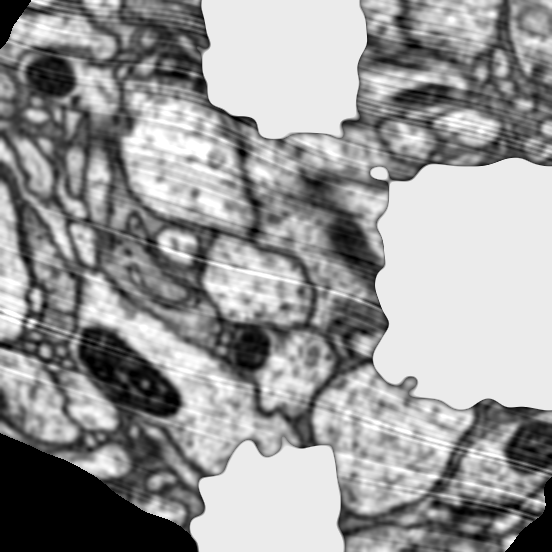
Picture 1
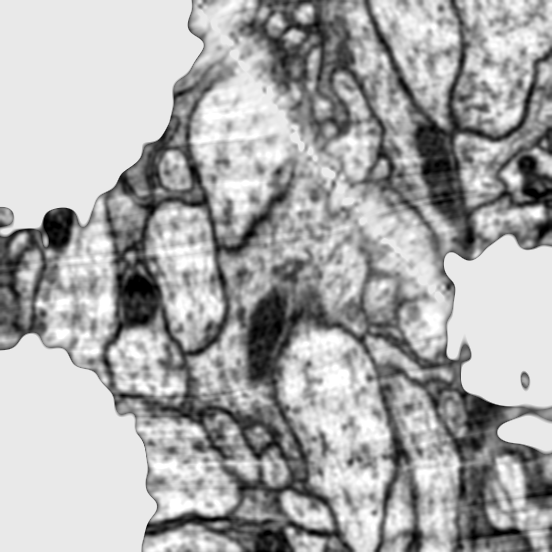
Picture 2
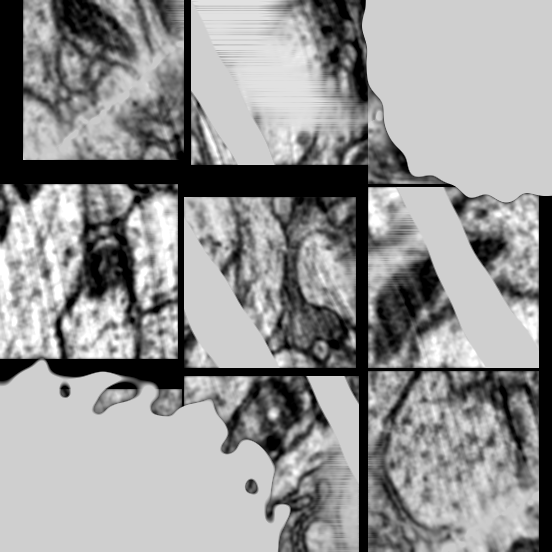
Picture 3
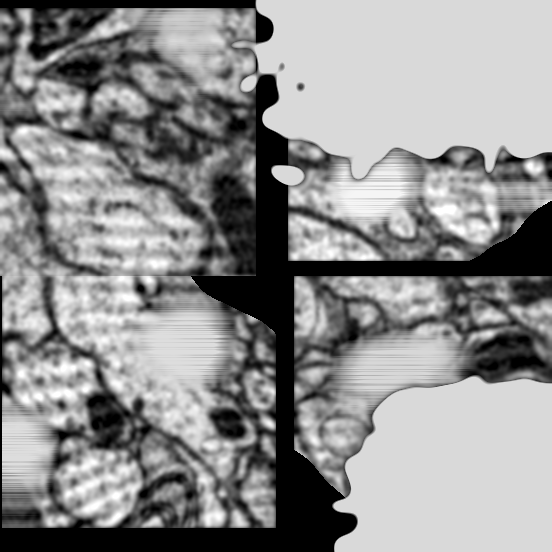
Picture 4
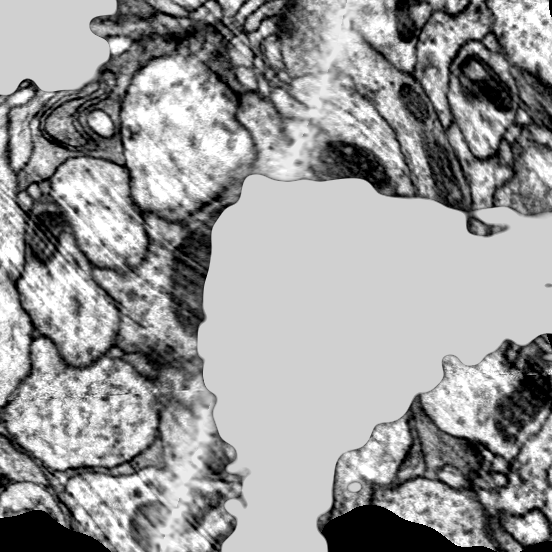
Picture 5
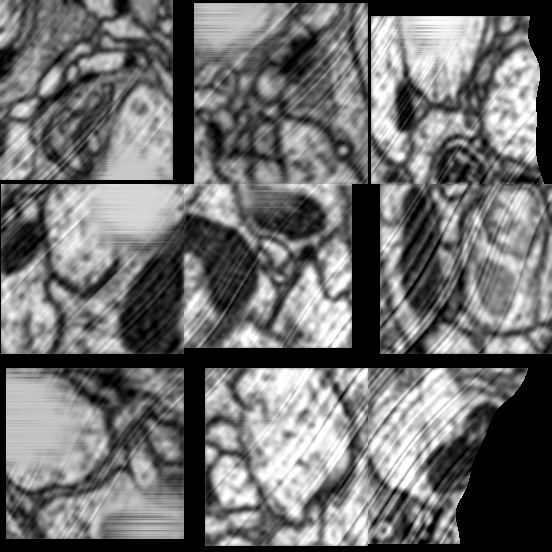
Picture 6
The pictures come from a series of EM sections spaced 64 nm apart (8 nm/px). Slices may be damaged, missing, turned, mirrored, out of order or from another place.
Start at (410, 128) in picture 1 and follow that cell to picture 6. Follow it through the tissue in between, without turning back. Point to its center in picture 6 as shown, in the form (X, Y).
(280, 256)

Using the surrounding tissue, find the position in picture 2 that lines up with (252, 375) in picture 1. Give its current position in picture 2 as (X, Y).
(123, 311)

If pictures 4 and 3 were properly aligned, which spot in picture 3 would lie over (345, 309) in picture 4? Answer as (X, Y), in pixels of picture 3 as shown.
(288, 217)

